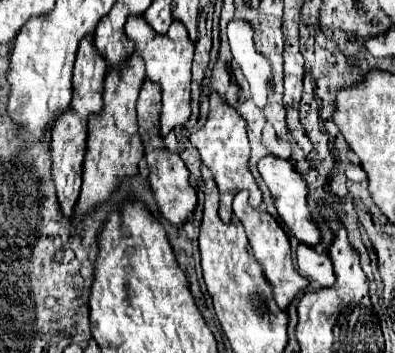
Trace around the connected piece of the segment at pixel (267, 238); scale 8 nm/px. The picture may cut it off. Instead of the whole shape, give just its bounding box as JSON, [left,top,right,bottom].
[233,191,309,311]

